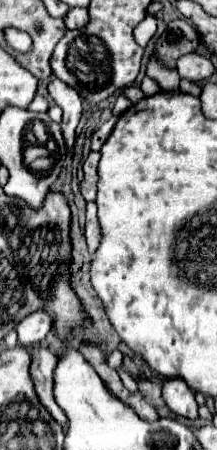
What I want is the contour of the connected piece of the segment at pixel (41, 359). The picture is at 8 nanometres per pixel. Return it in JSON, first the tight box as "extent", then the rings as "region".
{"extent":[30,346,68,428],"region":[[[34,346],[34,350],[30,350],[30,352],[32,352],[30,374],[32,374],[32,380],[34,380],[34,388],[38,392],[38,398],[48,408],[48,412],[54,416],[54,420],[62,428],[66,428],[68,418],[62,412],[62,408],[56,404],[54,392],[52,392],[52,388],[54,388],[54,368],[58,364],[58,358],[52,352],[48,352],[48,350],[40,348],[40,346]]]}

